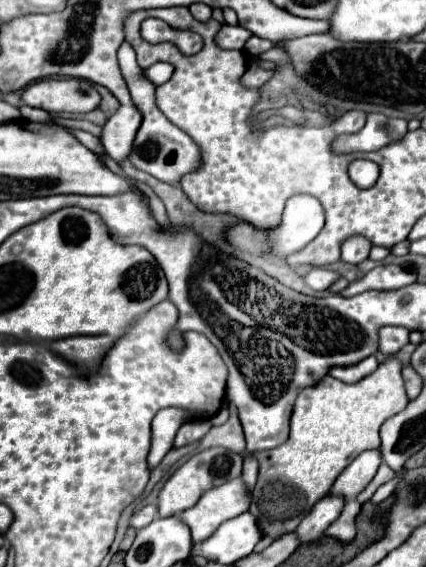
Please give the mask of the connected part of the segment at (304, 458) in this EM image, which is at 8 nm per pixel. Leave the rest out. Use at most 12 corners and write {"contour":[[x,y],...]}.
{"contour":[[391,356],[301,390],[289,440],[259,452],[251,512],[293,532],[401,412]]}

